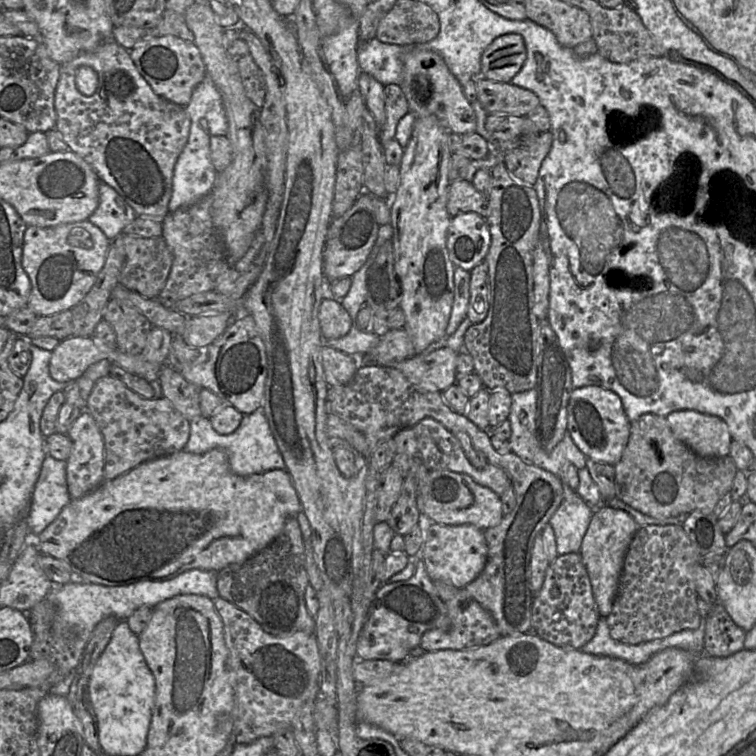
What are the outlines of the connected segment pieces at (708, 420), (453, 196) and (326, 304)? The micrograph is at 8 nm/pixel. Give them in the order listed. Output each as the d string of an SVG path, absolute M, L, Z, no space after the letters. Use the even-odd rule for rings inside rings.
M680 410L667 415L666 420L673 434L699 456L720 458L729 455L733 439L721 418Z
M465 178L451 181L447 209L451 217L468 212L475 212L484 218L489 215L489 204L486 196Z
M324 299L320 304L318 319L324 340L343 337L351 327L351 318L340 299Z

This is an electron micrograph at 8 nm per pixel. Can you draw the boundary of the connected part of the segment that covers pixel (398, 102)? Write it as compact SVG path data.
M397 84L384 85L386 120L379 130L379 140L394 139L396 126L400 119L410 112L407 99Z

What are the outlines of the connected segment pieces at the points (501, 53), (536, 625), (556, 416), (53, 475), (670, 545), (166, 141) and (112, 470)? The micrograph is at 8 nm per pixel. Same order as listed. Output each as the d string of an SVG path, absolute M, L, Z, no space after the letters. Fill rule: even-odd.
M509 33L497 37L481 57L482 77L495 82L510 82L522 68L526 47L520 34Z
M573 552L558 556L550 562L543 585L533 597L532 631L554 645L580 650L594 637L599 620L600 614L581 555Z
M547 316L541 320L540 336L541 353L539 355L537 382L534 388L537 392L537 402L533 437L538 448L542 452L550 454L567 431L567 407L575 387L573 386L569 361L547 320Z
M47 456L34 485L26 515L31 539L36 539L70 501L66 461Z
M648 525L635 533L624 558L619 587L610 614L606 617L610 636L623 644L637 645L664 638L700 624L693 569L702 558L680 525Z
M114 40L103 43L92 52L82 53L61 66L55 90L54 106L57 129L72 151L85 160L103 183L112 187L138 216L162 219L169 212L172 195L173 172L176 161L185 147L191 119L184 106L157 95L135 67L130 50ZM88 66L98 75L98 87L93 95L85 96L76 87L76 74L80 67Z
M111 375L98 379L84 410L94 418L104 440L104 480L113 480L138 465L184 450L190 422L165 398L144 399Z

